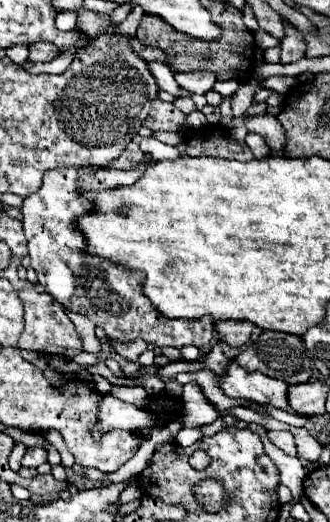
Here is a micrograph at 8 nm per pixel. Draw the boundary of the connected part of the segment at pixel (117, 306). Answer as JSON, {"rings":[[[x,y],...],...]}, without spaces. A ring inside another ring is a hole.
{"rings":[[[102,167],[86,169],[50,169],[44,173],[42,187],[24,199],[24,233],[28,239],[28,251],[32,257],[32,269],[38,273],[40,285],[66,309],[86,315],[92,323],[106,331],[110,341],[130,343],[134,339],[144,339],[156,347],[202,347],[210,343],[214,335],[214,319],[202,317],[198,321],[186,319],[166,319],[144,297],[140,285],[144,281],[142,273],[130,273],[122,267],[112,267],[98,257],[88,257],[84,253],[86,245],[82,235],[72,227],[78,215],[90,211],[90,203],[80,197],[84,191],[114,189],[120,185],[132,185],[140,179],[142,169],[134,171],[106,171]],[[90,289],[90,293],[86,293]],[[84,291],[84,293],[78,293]]]}

